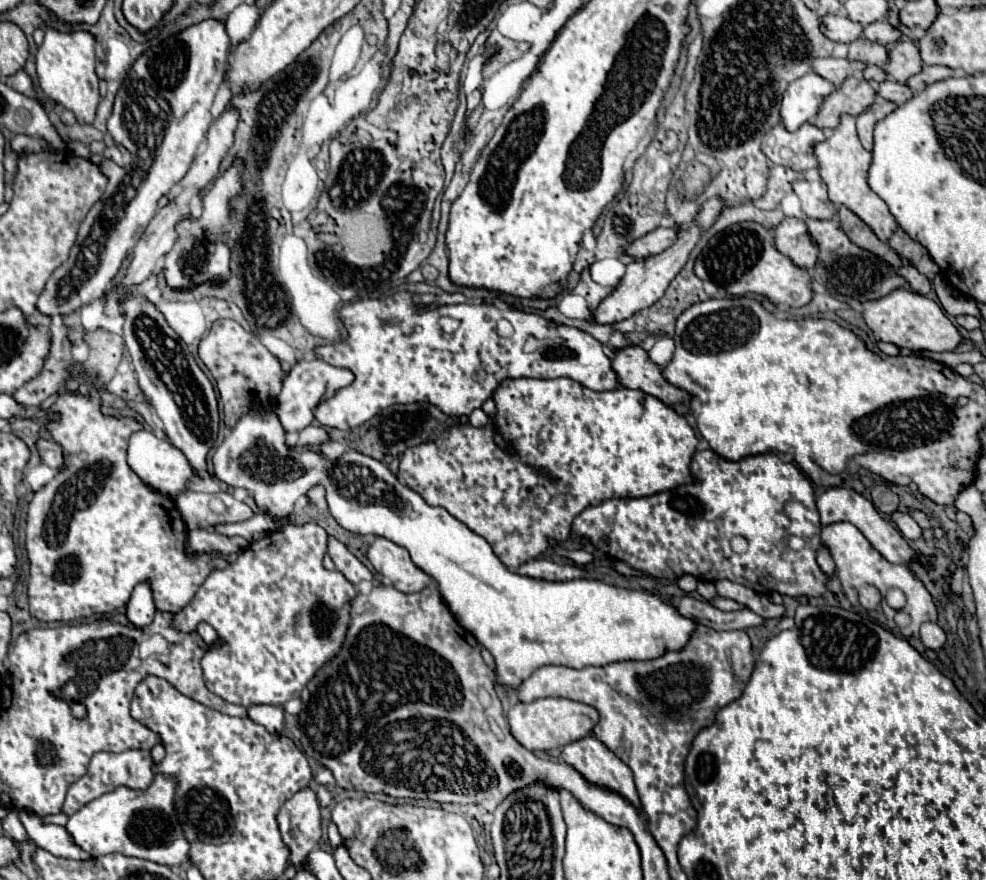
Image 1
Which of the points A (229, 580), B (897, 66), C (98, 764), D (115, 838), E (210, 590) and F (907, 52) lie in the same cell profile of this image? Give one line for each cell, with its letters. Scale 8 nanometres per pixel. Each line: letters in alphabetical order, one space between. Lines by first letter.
A E
B F
C
D

